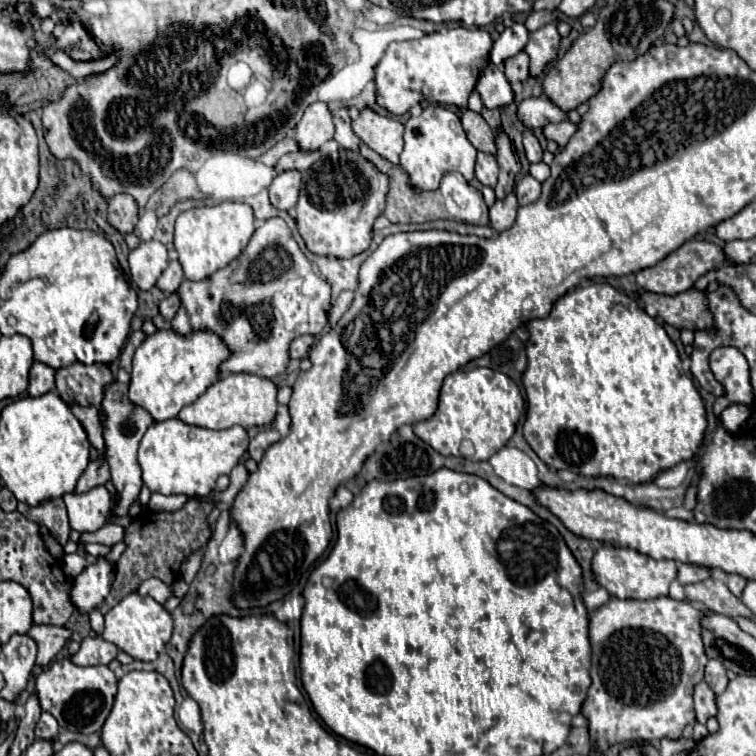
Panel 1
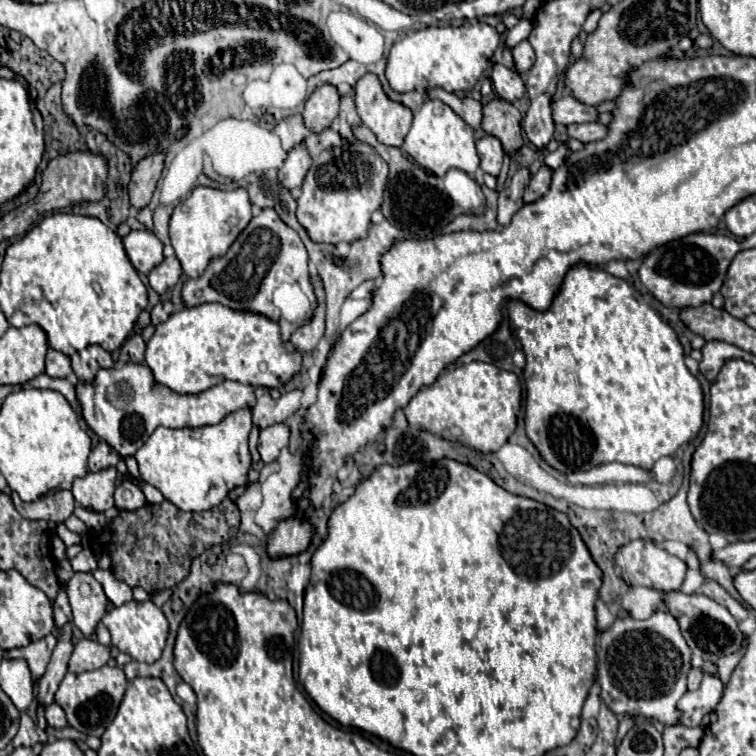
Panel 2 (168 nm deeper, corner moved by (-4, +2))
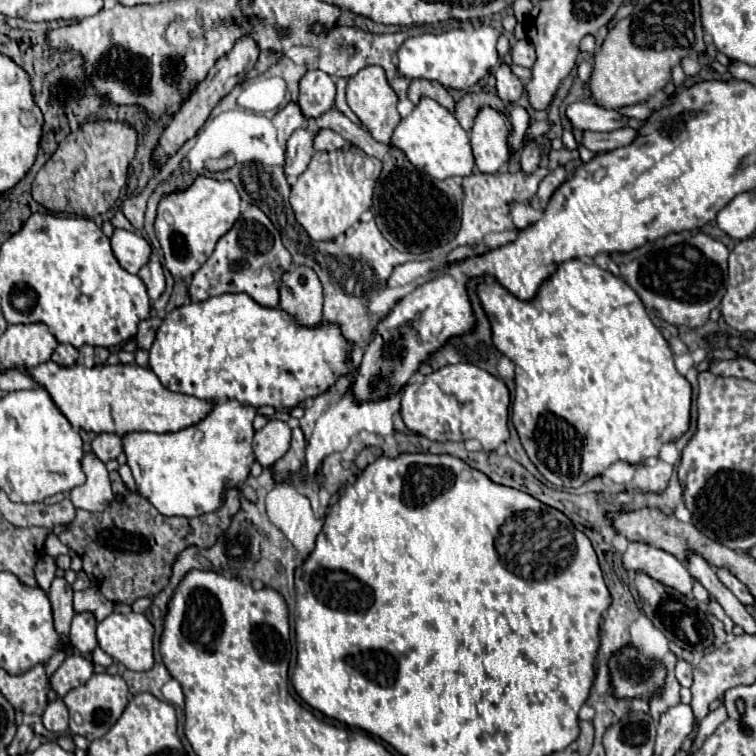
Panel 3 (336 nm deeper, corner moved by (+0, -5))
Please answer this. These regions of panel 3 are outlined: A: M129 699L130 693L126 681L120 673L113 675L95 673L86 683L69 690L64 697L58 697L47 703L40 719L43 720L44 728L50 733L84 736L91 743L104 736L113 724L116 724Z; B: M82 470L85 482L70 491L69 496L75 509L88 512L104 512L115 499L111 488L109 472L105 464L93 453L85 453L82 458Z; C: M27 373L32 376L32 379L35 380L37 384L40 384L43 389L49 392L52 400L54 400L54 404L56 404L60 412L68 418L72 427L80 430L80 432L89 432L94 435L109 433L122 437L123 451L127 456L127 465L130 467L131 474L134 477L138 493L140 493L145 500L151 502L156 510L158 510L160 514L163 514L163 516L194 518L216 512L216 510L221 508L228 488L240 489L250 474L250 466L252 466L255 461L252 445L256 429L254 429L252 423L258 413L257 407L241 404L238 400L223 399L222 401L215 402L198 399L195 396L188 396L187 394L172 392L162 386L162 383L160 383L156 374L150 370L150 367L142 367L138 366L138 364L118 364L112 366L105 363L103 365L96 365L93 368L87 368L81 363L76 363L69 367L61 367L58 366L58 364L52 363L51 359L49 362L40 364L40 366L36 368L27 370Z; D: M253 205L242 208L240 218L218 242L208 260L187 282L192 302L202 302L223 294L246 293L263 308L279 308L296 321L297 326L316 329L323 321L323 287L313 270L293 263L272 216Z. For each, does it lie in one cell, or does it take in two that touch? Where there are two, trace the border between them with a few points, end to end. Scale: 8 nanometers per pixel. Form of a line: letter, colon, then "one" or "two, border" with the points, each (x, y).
A: two, border (61, 697), (60, 699), (68, 712), (68, 733)
B: one
C: two, border (216, 402), (206, 417), (188, 427), (164, 433), (133, 431), (122, 438)
D: two, border (293, 263), (282, 275), (279, 288), (279, 307)

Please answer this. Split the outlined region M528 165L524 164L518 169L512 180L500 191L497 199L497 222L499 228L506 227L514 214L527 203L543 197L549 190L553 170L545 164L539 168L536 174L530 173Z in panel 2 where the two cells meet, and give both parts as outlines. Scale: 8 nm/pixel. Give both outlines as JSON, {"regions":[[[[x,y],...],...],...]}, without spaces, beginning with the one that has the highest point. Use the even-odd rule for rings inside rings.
{"regions":[[[[524,164],[522,168],[518,169],[511,178],[512,180],[499,193],[497,199],[497,222],[499,228],[509,225],[514,214],[525,205],[523,193],[532,176],[528,168],[528,165]]],[[[543,164],[536,174],[532,174],[529,184],[525,187],[523,202],[525,204],[534,203],[534,201],[543,197],[550,188],[552,177],[553,170]]]]}

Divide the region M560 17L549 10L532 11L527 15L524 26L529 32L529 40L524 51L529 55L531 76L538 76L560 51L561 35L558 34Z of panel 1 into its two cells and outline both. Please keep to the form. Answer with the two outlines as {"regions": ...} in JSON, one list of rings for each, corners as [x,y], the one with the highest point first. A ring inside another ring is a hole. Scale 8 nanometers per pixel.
{"regions":[[[[549,10],[532,11],[527,15],[524,26],[527,27],[529,33],[532,33],[552,22],[555,16],[555,13]]],[[[555,16],[552,22],[529,33],[528,43],[523,50],[530,58],[529,71],[531,76],[542,74],[547,64],[557,57],[561,42],[561,35],[558,34],[557,28],[559,22],[560,17]]]]}

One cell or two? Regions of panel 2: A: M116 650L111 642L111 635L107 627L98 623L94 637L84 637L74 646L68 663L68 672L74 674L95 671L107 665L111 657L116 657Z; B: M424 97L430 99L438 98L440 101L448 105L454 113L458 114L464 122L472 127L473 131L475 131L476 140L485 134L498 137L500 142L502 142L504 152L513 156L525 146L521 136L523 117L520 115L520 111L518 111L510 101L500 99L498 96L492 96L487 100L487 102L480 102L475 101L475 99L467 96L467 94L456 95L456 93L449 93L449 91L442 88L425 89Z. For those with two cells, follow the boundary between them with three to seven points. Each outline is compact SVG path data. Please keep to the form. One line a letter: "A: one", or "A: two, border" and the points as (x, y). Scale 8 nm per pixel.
A: two, border (93, 637), (109, 650), (111, 656)
B: two, border (483, 102), (481, 104), (479, 127), (485, 133)

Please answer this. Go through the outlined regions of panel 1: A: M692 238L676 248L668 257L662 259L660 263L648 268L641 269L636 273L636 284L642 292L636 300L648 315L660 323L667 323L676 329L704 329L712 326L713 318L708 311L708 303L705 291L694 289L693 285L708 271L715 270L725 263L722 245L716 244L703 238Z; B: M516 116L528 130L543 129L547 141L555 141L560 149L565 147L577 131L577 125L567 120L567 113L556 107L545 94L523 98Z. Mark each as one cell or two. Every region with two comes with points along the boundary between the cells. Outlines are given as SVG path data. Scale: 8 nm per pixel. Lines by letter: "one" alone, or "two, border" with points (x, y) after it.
A: two, border (692, 288), (690, 287), (676, 294), (660, 294), (650, 290), (642, 291)
B: two, border (566, 120), (548, 122), (542, 128)

